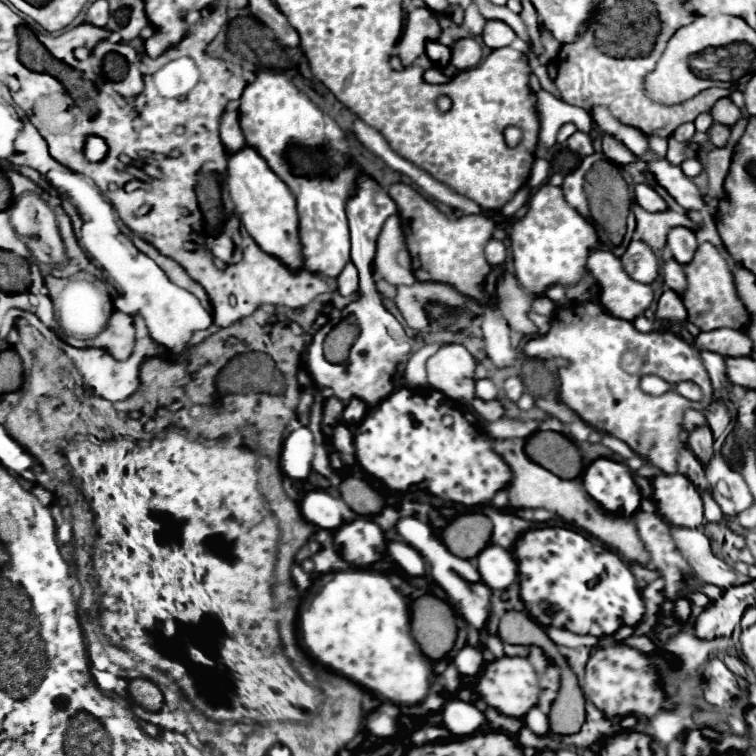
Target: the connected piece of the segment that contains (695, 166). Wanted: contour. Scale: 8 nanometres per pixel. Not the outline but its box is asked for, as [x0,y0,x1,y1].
[682,159,702,177]

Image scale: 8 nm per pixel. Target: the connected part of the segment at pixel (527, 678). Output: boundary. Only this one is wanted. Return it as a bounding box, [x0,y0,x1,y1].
[478,657,540,719]

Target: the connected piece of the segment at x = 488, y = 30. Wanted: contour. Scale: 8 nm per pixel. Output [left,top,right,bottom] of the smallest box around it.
[482,21,516,49]

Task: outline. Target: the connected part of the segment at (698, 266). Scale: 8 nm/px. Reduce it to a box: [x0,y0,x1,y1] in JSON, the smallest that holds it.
[684,243,750,331]

